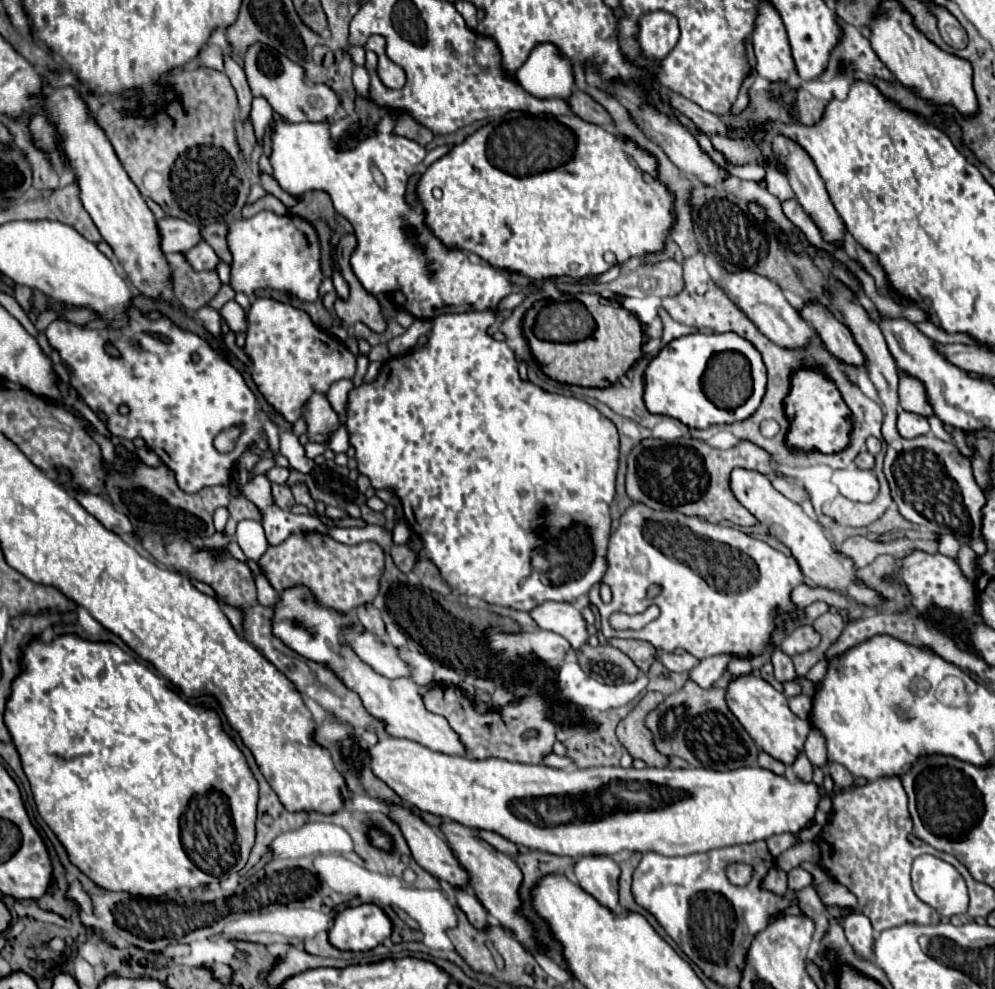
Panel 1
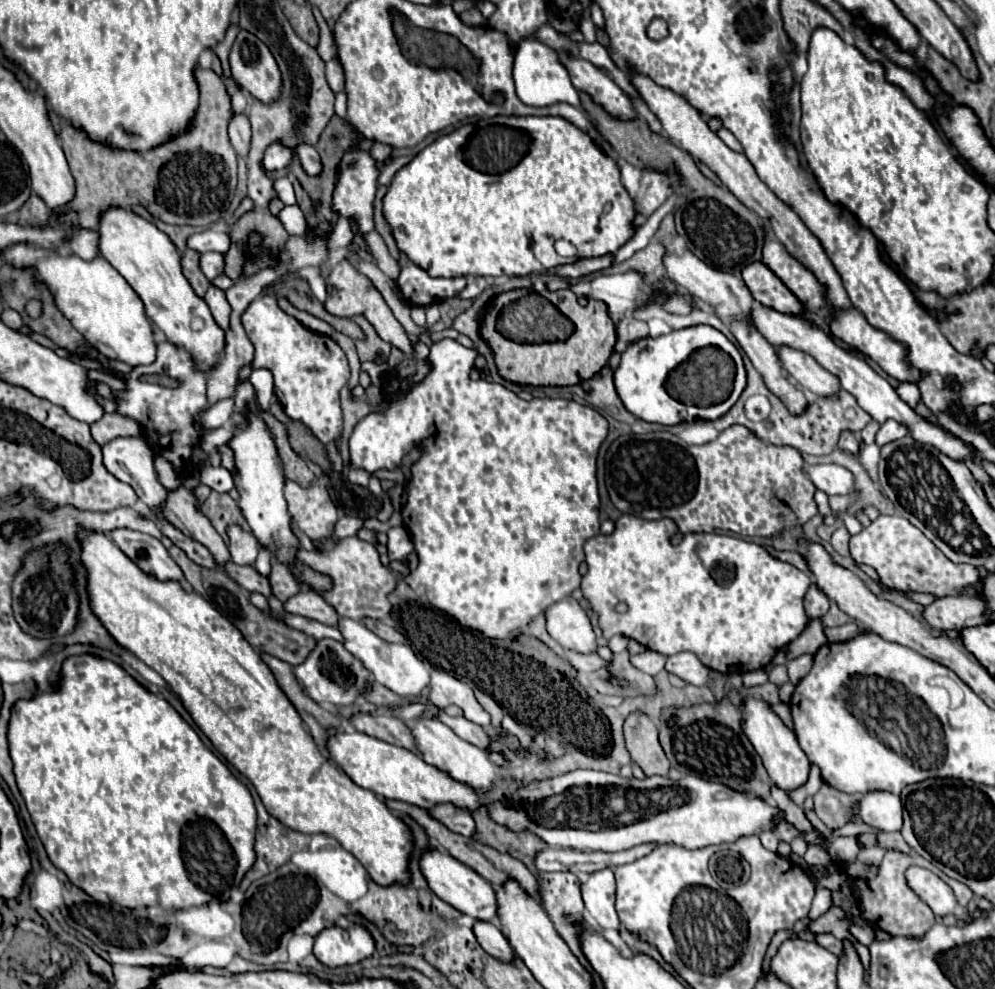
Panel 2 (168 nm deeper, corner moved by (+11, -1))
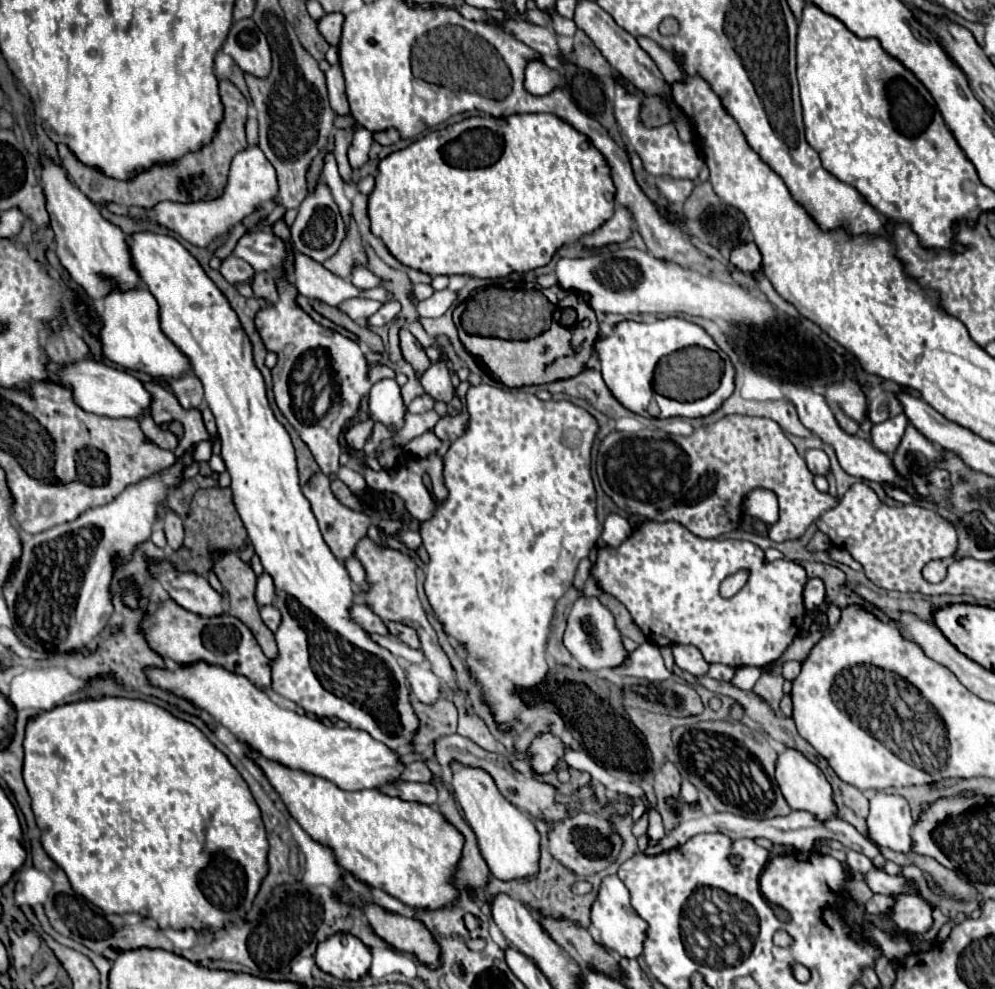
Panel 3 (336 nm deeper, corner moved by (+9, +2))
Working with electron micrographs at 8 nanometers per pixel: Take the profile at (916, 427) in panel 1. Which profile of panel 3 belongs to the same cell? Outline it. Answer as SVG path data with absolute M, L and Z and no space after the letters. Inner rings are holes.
M904 414L872 426L872 432L870 432L872 444L884 454L892 454L896 450L896 446L900 444L900 438L902 438L906 426L908 426L908 420Z

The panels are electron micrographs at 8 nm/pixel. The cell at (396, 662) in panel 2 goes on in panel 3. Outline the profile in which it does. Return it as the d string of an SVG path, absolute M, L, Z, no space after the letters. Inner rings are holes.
M410 664L406 668L406 684L420 702L434 702L440 698L440 678L424 664Z

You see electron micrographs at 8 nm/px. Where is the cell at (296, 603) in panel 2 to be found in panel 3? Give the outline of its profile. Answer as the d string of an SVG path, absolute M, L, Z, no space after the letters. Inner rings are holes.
M352 604L350 606L350 620L356 622L366 632L376 632L376 634L388 636L388 630L384 628L384 622L364 604Z

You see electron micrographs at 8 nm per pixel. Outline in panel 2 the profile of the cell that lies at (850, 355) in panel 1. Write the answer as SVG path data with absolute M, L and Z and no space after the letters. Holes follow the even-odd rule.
M762 261L750 263L750 267L744 267L742 277L752 297L758 303L790 315L800 315L804 311L800 301L786 289L786 285Z

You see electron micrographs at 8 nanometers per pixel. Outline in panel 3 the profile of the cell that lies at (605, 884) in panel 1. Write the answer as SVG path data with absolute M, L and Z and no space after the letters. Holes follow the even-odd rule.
M614 874L614 876L606 876L600 882L596 900L592 904L592 928L598 930L598 938L616 954L626 956L626 958L636 958L638 954L642 954L642 942L644 942L644 932L646 932L646 924L640 920L640 916L636 916L636 912L632 912L630 906L630 896L626 886L622 884L622 880Z

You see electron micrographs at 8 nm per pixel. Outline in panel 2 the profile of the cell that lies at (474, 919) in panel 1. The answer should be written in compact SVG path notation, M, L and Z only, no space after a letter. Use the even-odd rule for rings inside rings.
M476 921L474 933L476 933L478 943L482 945L482 949L484 949L488 955L496 957L498 961L512 963L512 959L514 959L516 955L514 955L514 951L510 951L510 943L506 943L506 937L502 935L502 931L500 931L494 923Z

